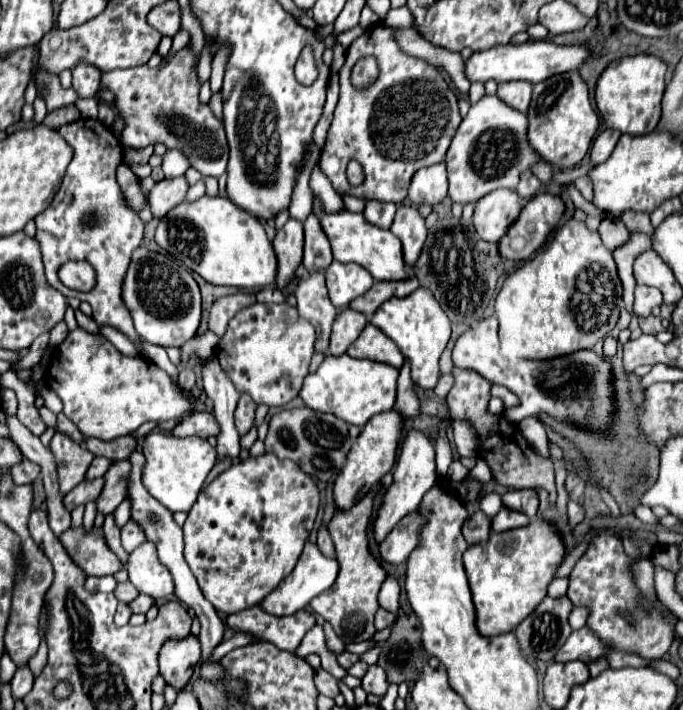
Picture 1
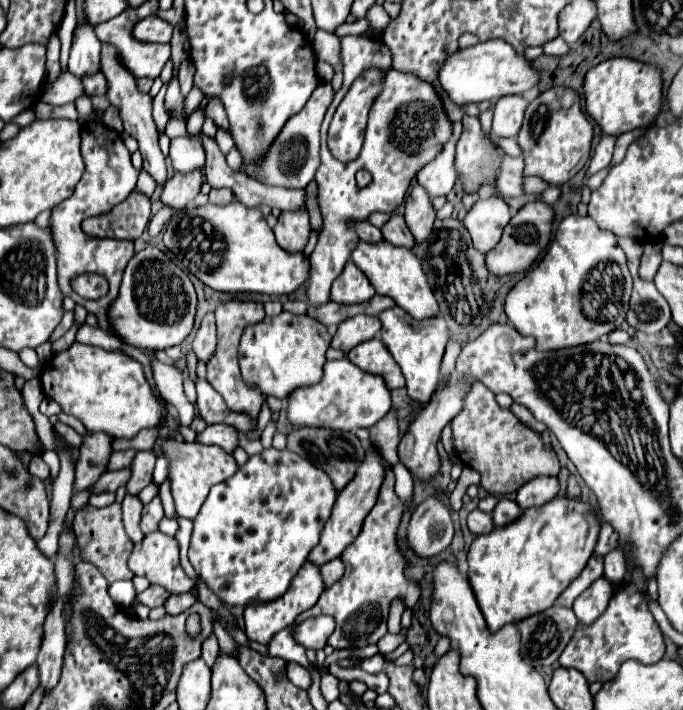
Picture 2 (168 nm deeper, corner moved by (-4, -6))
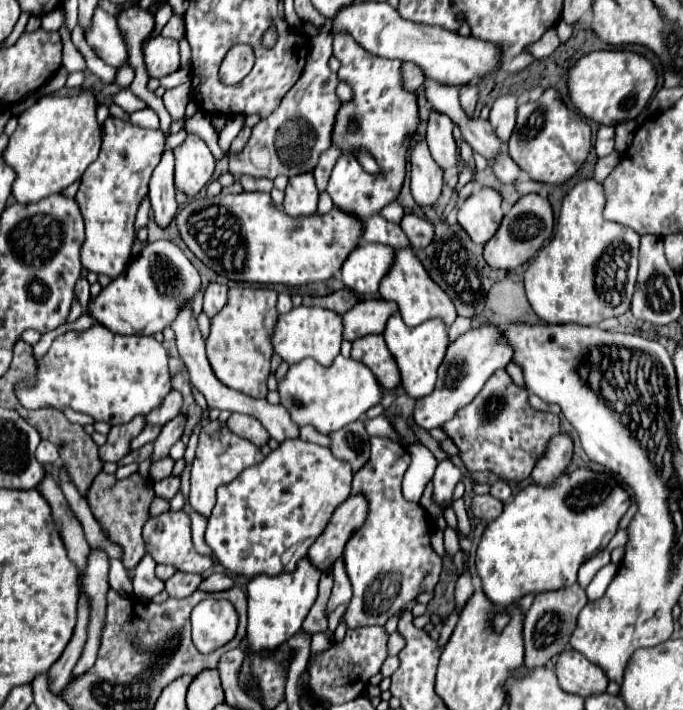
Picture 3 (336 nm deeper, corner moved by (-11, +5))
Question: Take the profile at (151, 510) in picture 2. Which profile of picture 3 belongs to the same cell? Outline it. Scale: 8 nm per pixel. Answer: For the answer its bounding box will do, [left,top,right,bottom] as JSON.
[154,477,180,499]

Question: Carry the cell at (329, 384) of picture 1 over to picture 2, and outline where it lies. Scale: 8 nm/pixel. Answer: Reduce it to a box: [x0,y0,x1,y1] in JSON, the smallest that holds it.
[289,358,391,430]

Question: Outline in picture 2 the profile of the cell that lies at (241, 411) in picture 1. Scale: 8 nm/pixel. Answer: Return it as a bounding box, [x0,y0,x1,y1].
[207,300,265,420]

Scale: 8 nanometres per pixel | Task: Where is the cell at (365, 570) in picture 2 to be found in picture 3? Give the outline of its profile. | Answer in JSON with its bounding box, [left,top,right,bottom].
[344,437,442,627]

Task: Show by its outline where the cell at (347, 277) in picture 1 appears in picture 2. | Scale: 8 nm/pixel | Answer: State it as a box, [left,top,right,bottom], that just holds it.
[331,262,375,304]

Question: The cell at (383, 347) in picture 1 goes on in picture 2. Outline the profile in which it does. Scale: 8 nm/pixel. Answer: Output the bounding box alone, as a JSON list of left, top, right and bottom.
[347,338,405,390]

